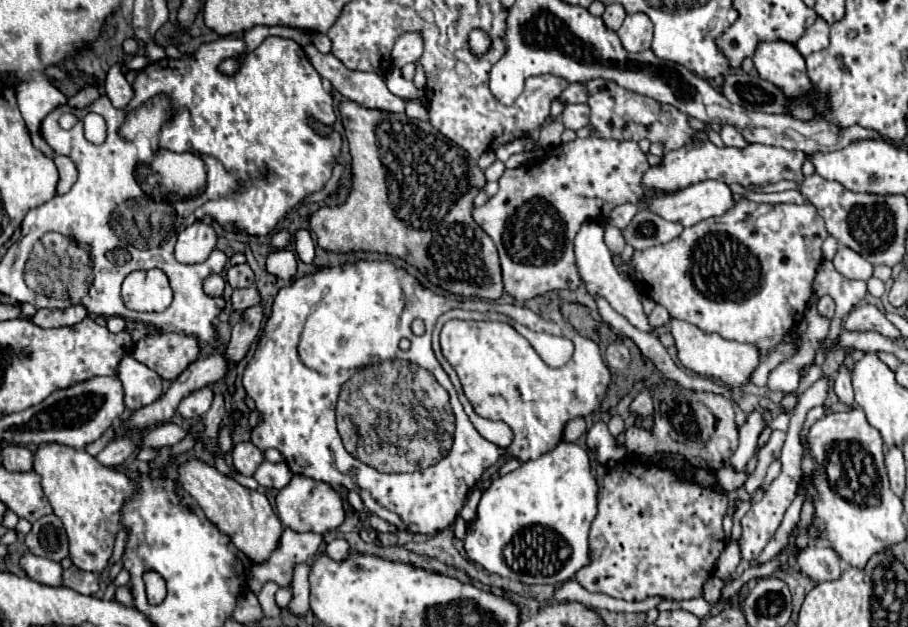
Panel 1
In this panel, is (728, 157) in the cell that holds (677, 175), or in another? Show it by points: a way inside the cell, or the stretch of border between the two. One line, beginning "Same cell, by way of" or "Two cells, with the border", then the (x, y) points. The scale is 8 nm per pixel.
Same cell, by way of (684, 166)

